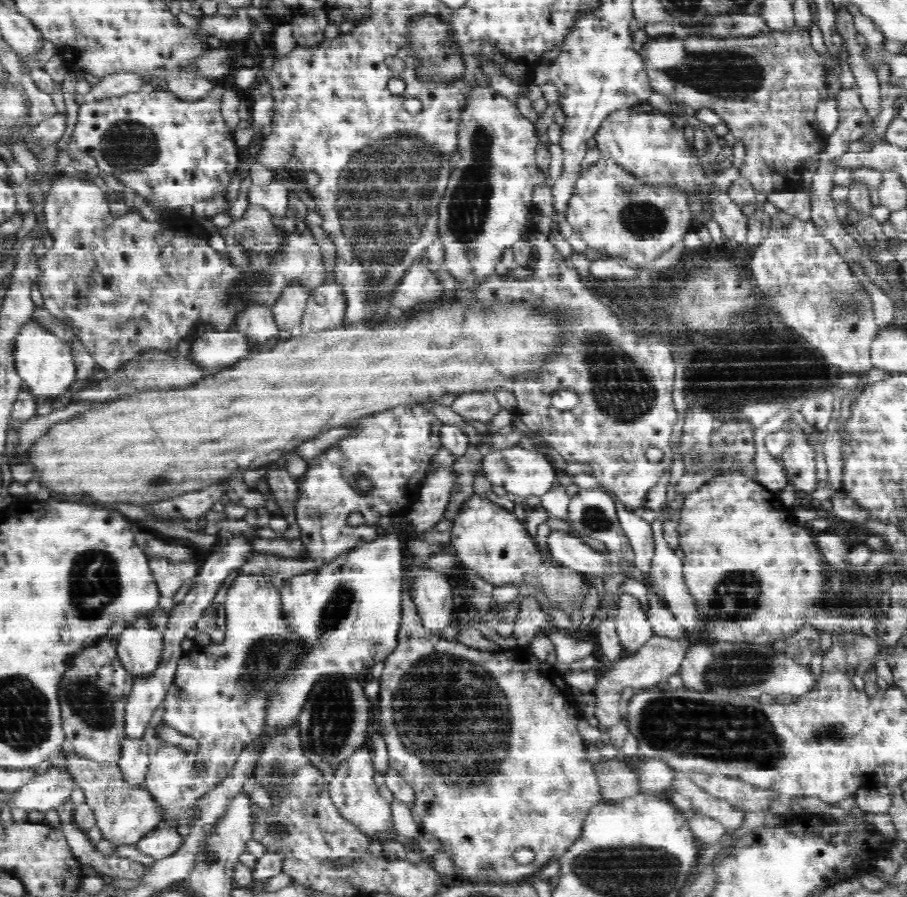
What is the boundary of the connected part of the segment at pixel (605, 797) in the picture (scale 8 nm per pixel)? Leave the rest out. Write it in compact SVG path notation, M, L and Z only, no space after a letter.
M600 759L593 761L594 773L600 785L602 801L613 803L640 794L637 771L628 768L627 759Z

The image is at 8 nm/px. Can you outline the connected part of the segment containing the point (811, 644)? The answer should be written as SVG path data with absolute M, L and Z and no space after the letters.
M806 625L798 630L794 637L778 640L770 644L774 652L782 652L786 657L794 660L800 667L810 667L812 656L822 652L820 646L820 633L812 625Z

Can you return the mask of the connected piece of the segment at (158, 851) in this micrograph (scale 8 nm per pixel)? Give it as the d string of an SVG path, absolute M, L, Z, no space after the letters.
M159 827L147 832L136 845L140 852L157 861L176 852L182 841L183 838L176 829Z

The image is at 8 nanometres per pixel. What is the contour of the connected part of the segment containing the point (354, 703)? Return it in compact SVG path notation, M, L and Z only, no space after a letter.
M334 674L320 680L322 684L310 692L310 698L304 704L296 724L300 729L305 757L330 782L335 776L335 770L341 768L342 760L352 756L370 736L371 706L362 684L349 676Z

